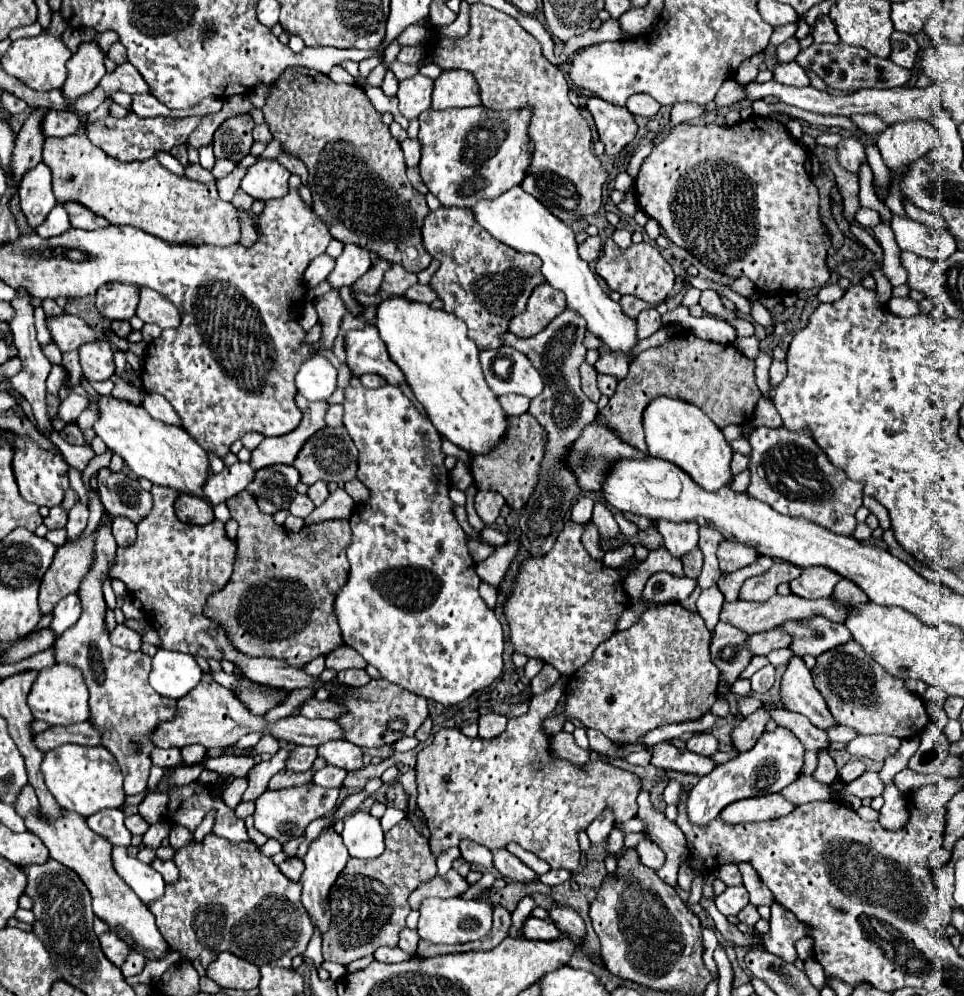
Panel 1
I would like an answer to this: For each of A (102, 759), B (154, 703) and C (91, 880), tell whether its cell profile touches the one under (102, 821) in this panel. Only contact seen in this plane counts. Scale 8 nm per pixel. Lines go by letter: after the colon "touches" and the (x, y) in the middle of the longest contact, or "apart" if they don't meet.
A: touches (103, 809)
B: apart
C: touches (98, 833)

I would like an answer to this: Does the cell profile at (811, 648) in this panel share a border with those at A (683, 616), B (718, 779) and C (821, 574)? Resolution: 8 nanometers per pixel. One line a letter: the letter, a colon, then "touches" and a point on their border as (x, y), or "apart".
A: apart
B: apart
C: apart

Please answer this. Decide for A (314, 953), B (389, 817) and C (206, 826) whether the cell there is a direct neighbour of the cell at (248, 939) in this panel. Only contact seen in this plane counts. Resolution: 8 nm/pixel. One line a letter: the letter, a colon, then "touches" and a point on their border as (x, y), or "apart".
A: touches (309, 941)
B: apart
C: touches (203, 837)

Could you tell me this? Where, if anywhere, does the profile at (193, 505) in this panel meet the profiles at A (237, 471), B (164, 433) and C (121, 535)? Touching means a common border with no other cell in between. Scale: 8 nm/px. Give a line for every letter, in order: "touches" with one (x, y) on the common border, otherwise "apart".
A: touches (207, 501)
B: touches (192, 494)
C: apart

